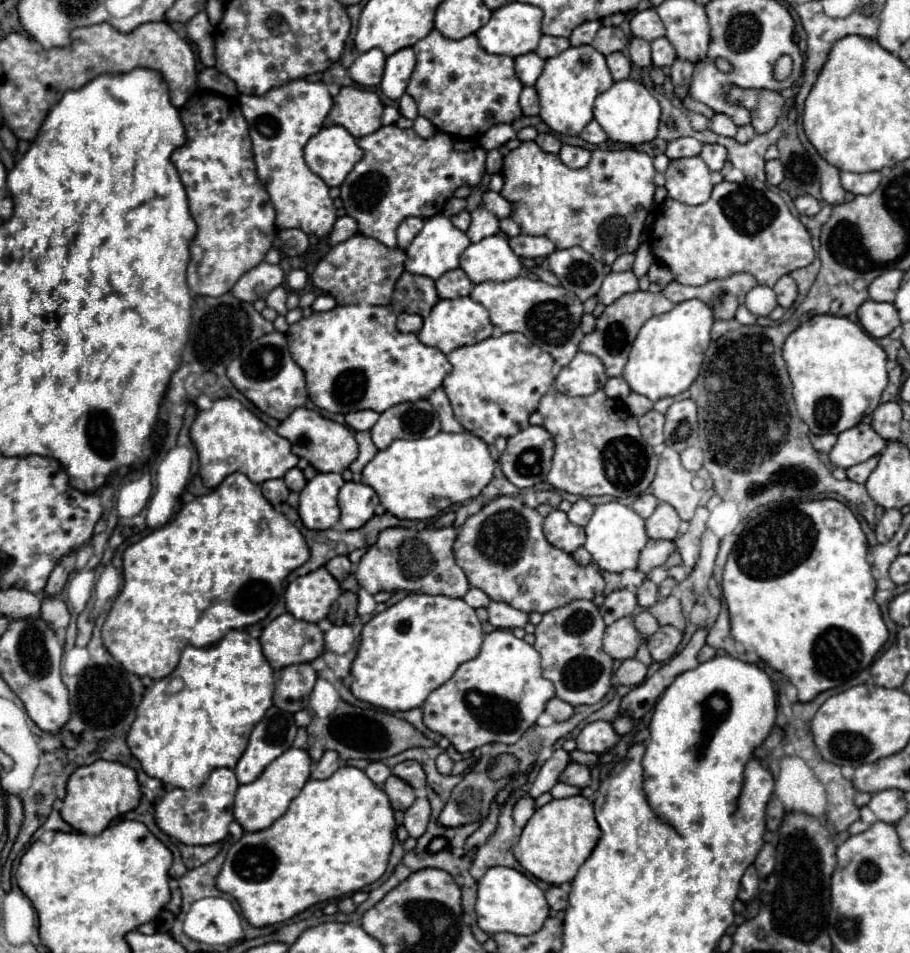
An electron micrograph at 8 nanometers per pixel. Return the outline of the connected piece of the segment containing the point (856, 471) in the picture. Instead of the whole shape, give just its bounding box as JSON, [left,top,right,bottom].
[847,454,879,484]

